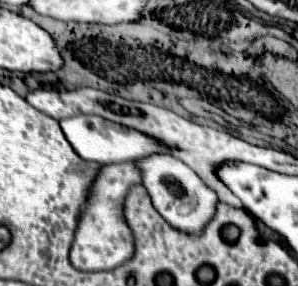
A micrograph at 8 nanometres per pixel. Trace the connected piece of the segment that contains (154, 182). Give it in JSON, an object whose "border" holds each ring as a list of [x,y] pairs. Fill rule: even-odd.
{"border":[[[152,155],[152,157],[138,159],[136,163],[142,169],[142,179],[144,179],[142,183],[150,193],[156,211],[174,229],[188,235],[202,235],[206,223],[210,223],[210,219],[216,215],[220,203],[218,195],[210,191],[210,187],[206,187],[206,183],[202,183],[202,179],[190,167],[182,165],[182,161],[172,155]]]}

